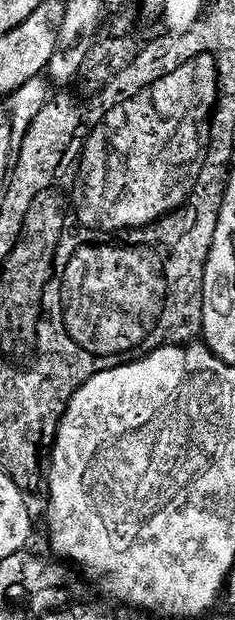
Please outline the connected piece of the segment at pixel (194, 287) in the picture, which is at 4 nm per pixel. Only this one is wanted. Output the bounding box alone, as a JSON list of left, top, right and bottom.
[155,199,213,350]

